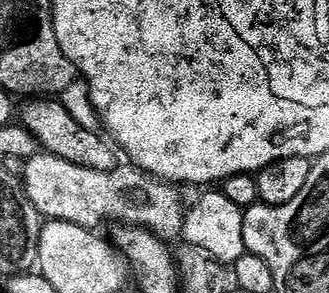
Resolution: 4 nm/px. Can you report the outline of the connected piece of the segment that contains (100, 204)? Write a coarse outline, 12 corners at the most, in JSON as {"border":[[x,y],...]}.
{"border":[[40,151],[21,180],[40,218],[166,238],[180,190],[134,163],[90,170]]}

